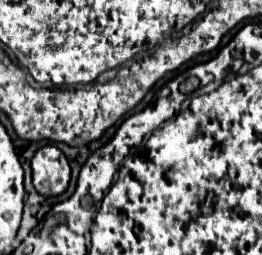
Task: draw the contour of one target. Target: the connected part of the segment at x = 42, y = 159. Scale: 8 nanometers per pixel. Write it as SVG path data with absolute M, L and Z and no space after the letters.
M56 146L40 148L32 158L34 188L42 196L60 196L70 184L70 164Z

